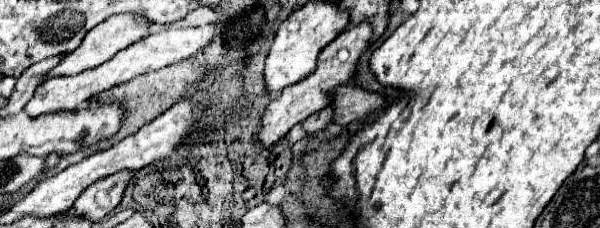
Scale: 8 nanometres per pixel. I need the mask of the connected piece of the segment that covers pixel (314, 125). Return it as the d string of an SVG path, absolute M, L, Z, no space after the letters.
M321 109L321 111L317 111L317 113L313 113L311 117L307 117L301 125L303 125L303 129L305 129L305 133L307 135L313 135L313 133L317 133L317 131L321 131L321 129L325 129L329 123L331 123L331 119L333 119L333 115L331 115L331 109Z

